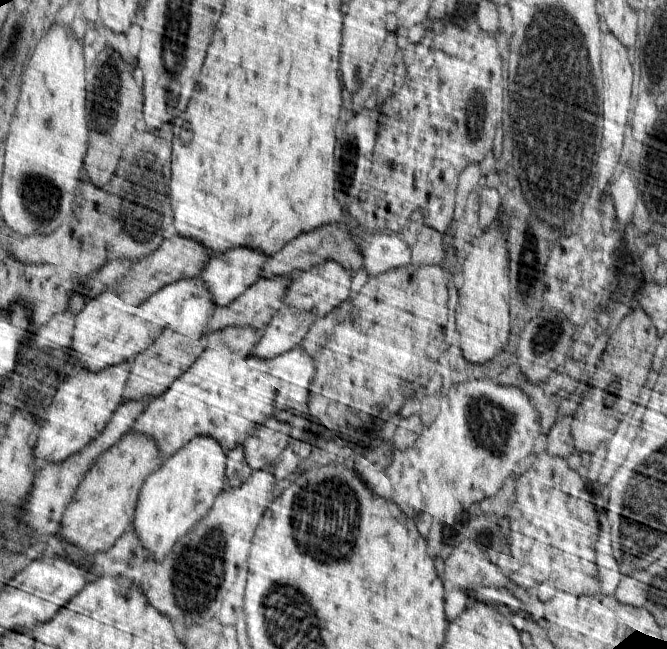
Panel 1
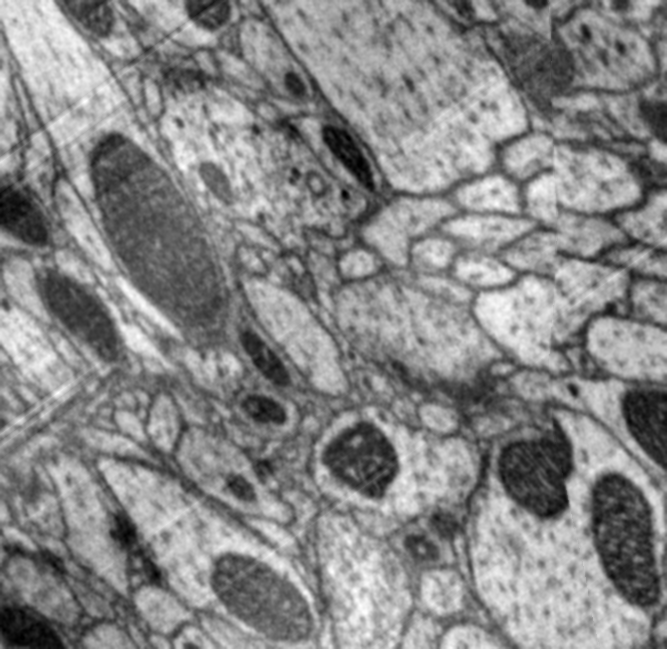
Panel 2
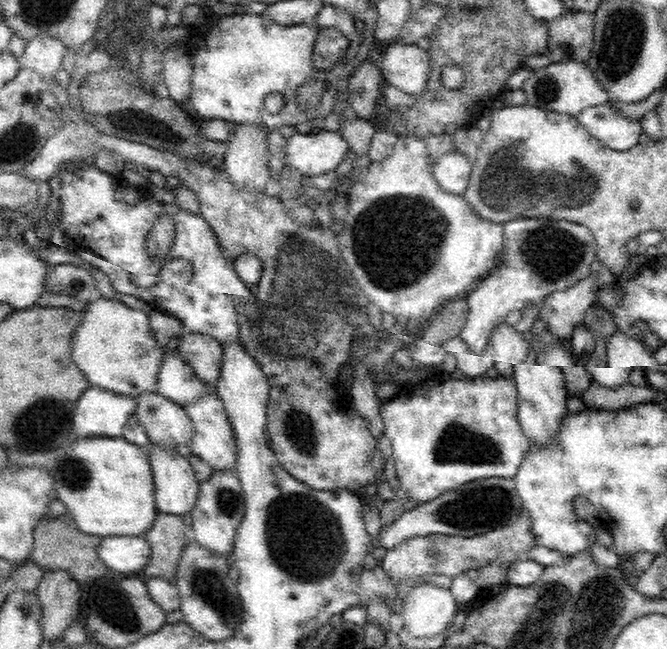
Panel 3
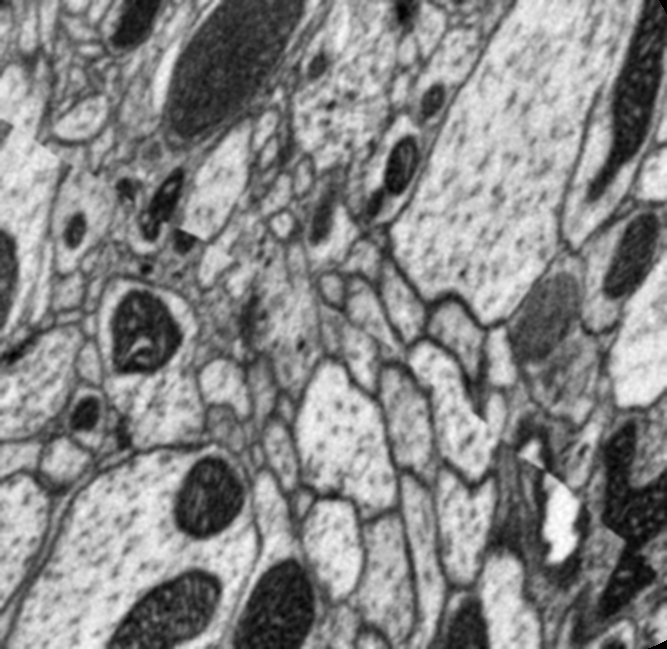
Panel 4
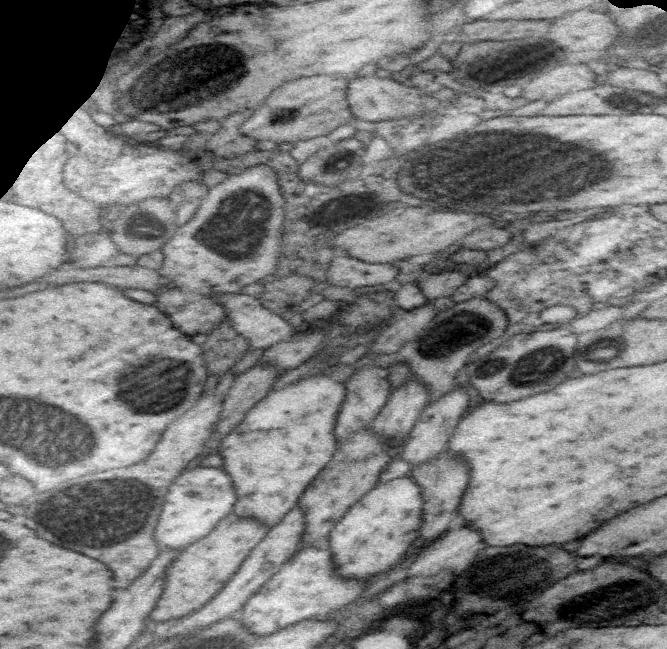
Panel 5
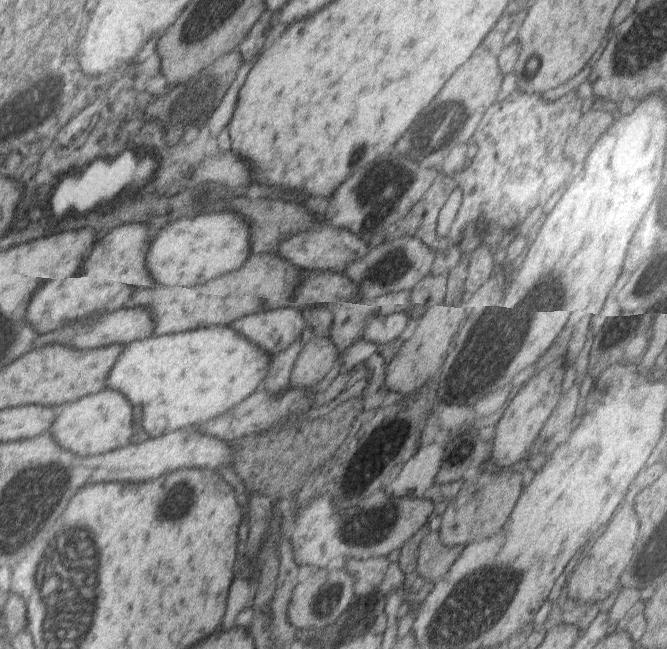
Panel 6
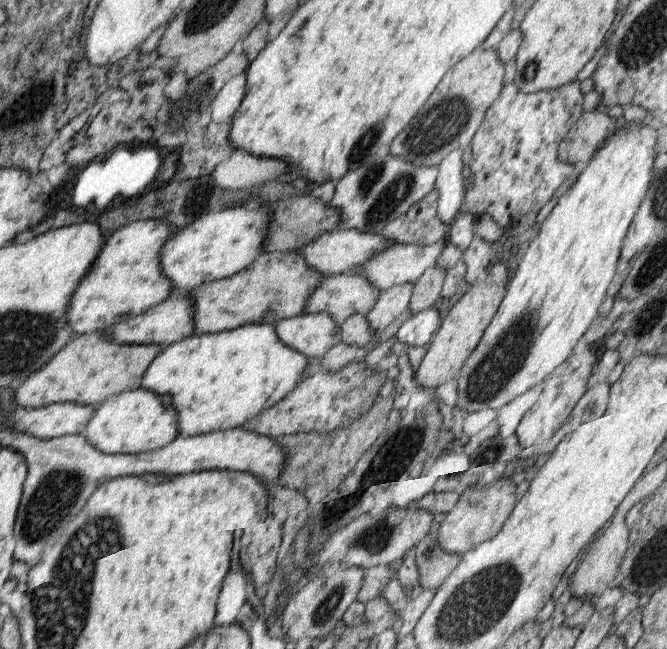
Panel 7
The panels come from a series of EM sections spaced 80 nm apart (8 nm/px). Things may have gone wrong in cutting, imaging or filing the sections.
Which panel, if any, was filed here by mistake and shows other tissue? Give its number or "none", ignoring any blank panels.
3

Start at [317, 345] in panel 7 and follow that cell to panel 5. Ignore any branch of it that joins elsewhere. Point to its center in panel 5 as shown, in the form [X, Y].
[366, 391]

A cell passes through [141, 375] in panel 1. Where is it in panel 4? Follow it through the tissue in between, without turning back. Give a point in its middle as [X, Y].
[406, 410]

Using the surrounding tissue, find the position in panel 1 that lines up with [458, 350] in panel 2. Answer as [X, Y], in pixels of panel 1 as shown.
[355, 388]

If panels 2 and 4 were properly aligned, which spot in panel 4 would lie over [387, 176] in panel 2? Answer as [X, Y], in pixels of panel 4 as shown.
[391, 218]

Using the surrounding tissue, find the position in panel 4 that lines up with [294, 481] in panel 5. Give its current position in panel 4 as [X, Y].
[370, 447]

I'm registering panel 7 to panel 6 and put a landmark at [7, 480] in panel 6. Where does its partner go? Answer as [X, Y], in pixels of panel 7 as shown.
[36, 475]

